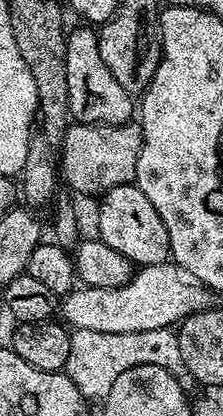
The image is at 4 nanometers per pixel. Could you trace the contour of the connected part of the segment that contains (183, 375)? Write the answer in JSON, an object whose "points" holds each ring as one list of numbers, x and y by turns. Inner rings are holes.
{"points":[[170,327,125,333,74,329,70,338,69,358,66,360,66,368,63,372,77,384,84,398,105,399,110,389,113,388,114,381,121,376,122,372,145,364,165,368,189,396,198,391,198,382,186,367,185,360,182,359,179,337]]}

